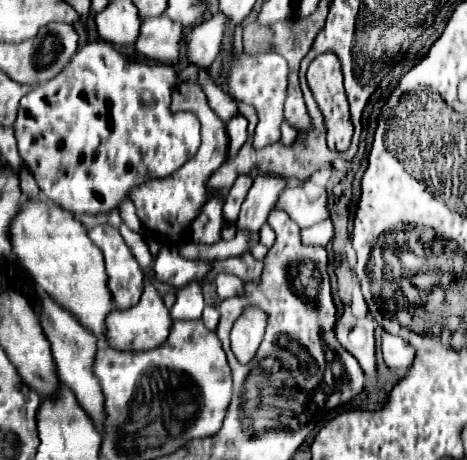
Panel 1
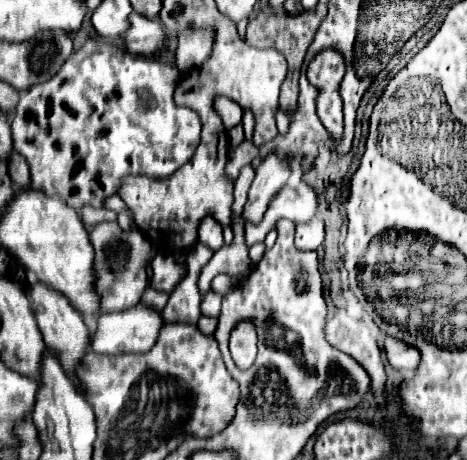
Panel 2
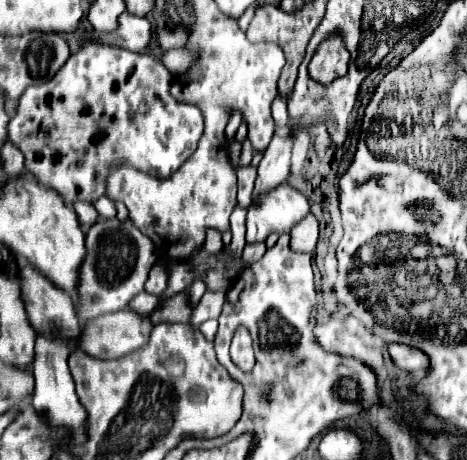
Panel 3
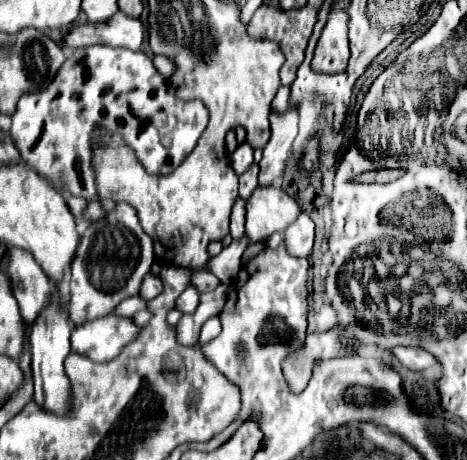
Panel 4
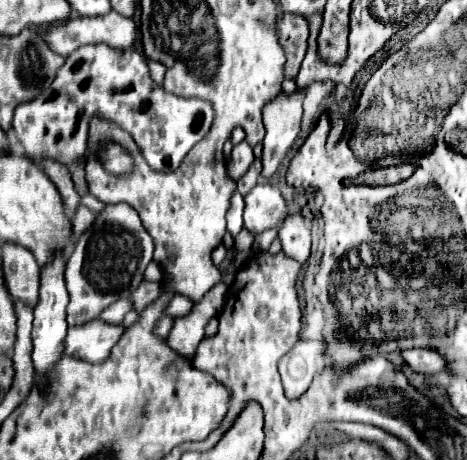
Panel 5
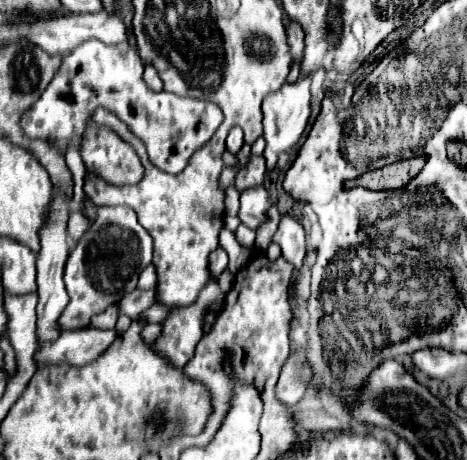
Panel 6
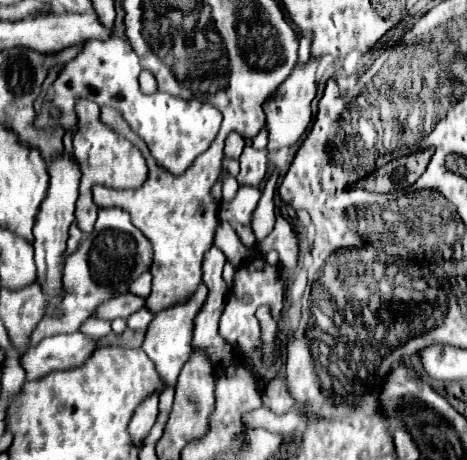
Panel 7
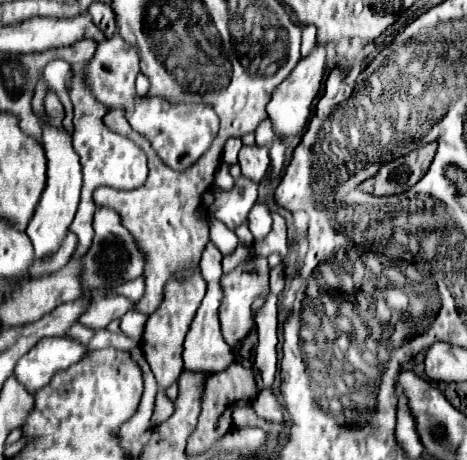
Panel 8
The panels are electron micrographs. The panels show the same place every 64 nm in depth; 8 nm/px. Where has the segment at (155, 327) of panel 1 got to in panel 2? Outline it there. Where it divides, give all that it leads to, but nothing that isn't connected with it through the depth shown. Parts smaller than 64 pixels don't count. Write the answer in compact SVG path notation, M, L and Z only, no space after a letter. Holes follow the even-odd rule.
M142 304L122 312L106 312L98 318L96 330L90 336L90 350L106 356L118 356L126 352L148 352L156 344L160 328L162 328L160 314Z

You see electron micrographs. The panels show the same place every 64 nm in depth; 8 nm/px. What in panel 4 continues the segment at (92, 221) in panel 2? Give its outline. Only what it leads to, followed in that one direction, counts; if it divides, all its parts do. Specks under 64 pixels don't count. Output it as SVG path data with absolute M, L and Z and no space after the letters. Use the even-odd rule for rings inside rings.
M68 194L66 196L66 204L68 204L68 208L70 208L70 212L74 214L74 218L76 218L76 222L80 224L80 216L82 216L82 210L86 208L86 200L84 198L78 198L78 196L72 196L72 194Z

